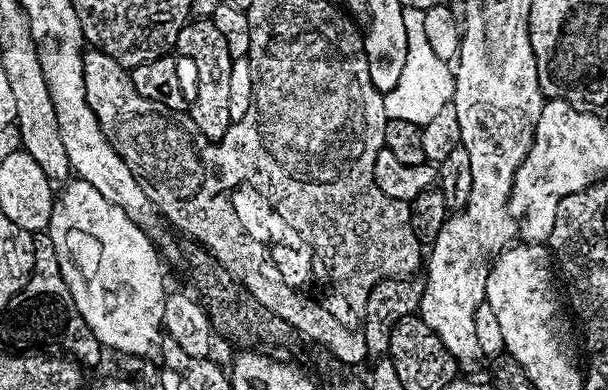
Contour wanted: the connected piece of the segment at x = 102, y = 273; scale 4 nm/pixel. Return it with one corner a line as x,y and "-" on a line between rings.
73,178
64,187
56,193
47,231
79,314
106,349
156,357
161,351
167,295
157,246
95,186

